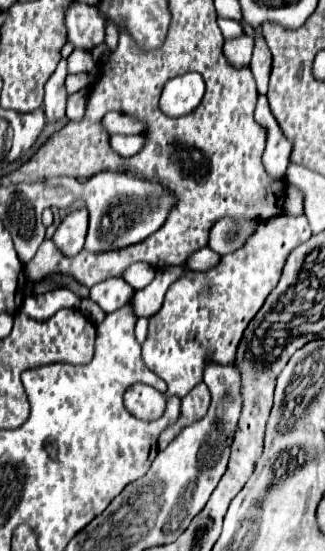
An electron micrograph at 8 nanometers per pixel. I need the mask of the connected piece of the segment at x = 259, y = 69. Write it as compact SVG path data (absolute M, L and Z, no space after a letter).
M261 37L255 38L255 50L253 50L253 60L249 68L257 80L259 94L267 92L267 82L269 82L269 72L271 72L271 52L267 50L267 44Z

